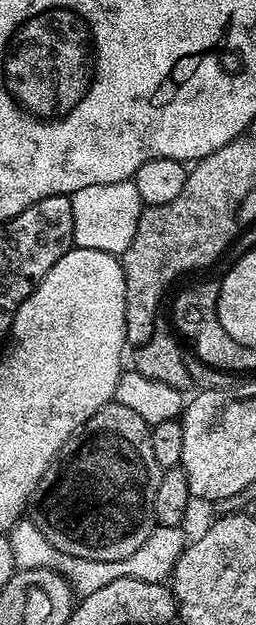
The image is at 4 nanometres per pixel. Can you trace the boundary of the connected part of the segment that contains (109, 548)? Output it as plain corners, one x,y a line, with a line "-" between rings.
115,400
58,448
28,501
26,517
64,554
86,560
126,560
154,529
154,492
162,467
154,460
148,422

